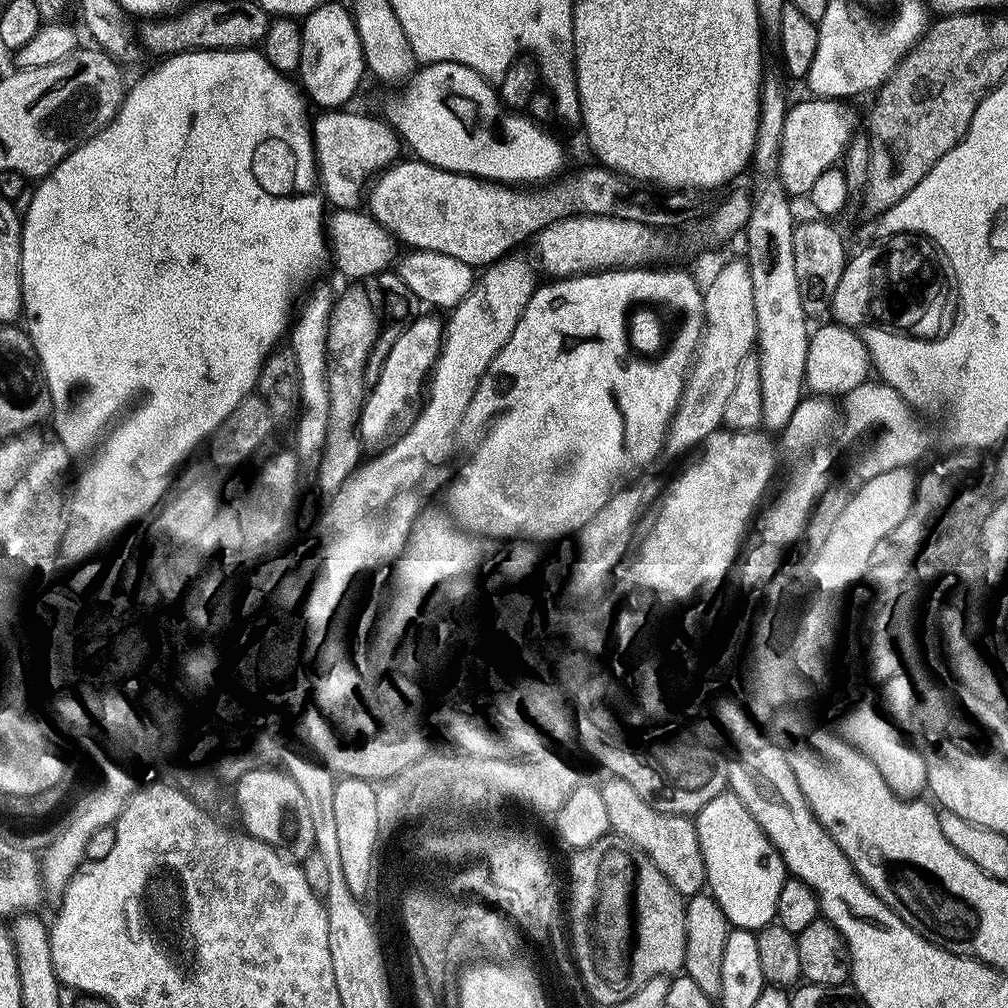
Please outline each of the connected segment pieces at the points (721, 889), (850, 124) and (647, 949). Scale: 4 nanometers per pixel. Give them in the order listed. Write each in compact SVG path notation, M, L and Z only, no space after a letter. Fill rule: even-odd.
M731 790L718 793L702 810L695 813L696 833L704 859L704 875L707 891L718 902L718 906L726 914L732 928L761 930L776 920L778 894L782 894L782 886L786 879L784 859L770 842L770 838L760 829L758 822L746 810L746 806Z
M807 98L791 105L782 126L776 176L789 197L811 193L814 181L843 157L853 136L857 135L856 114L841 100Z
M648 857L638 859L636 872L640 872L640 880L636 880L636 902L632 908L640 908L640 944L636 944L636 976L645 984L650 982L656 976L672 978L683 969L684 955L686 954L686 918L684 917L685 897L681 896L674 886L654 866L654 862Z

